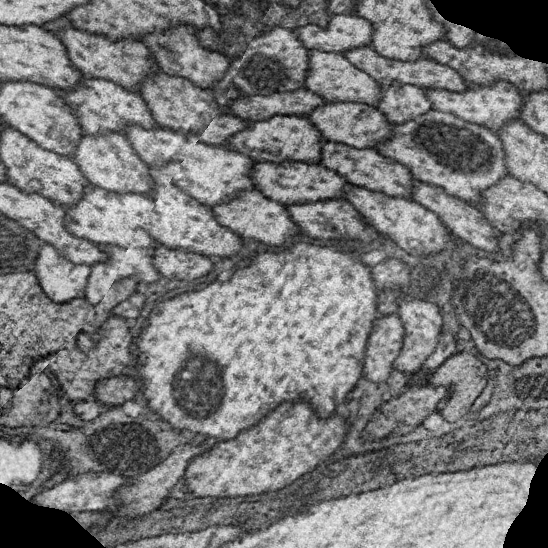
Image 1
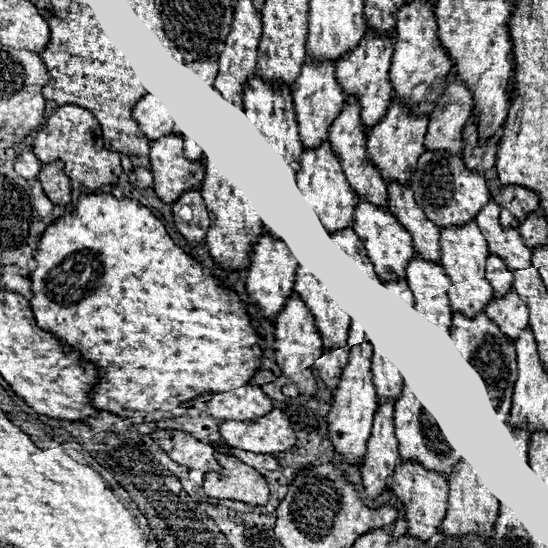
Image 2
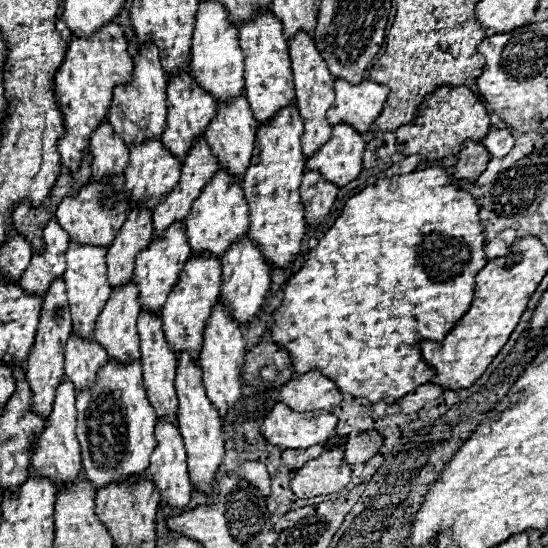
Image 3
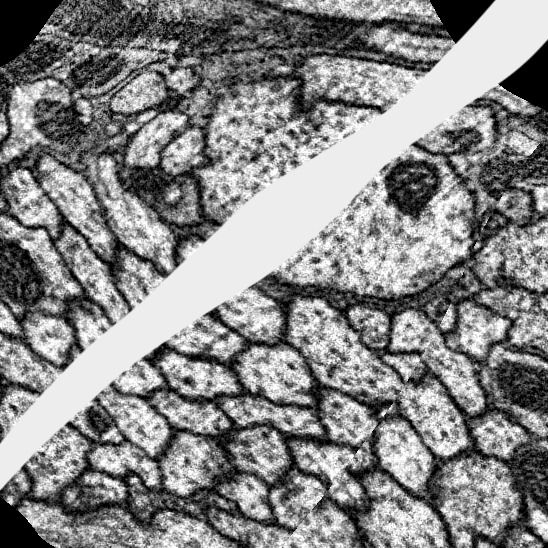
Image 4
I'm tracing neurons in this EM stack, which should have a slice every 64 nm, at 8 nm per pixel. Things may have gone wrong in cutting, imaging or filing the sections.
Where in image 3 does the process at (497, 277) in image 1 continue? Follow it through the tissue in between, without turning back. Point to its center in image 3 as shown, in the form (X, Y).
(236, 531)

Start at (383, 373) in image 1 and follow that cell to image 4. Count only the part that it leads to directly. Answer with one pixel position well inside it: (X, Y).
(184, 152)

